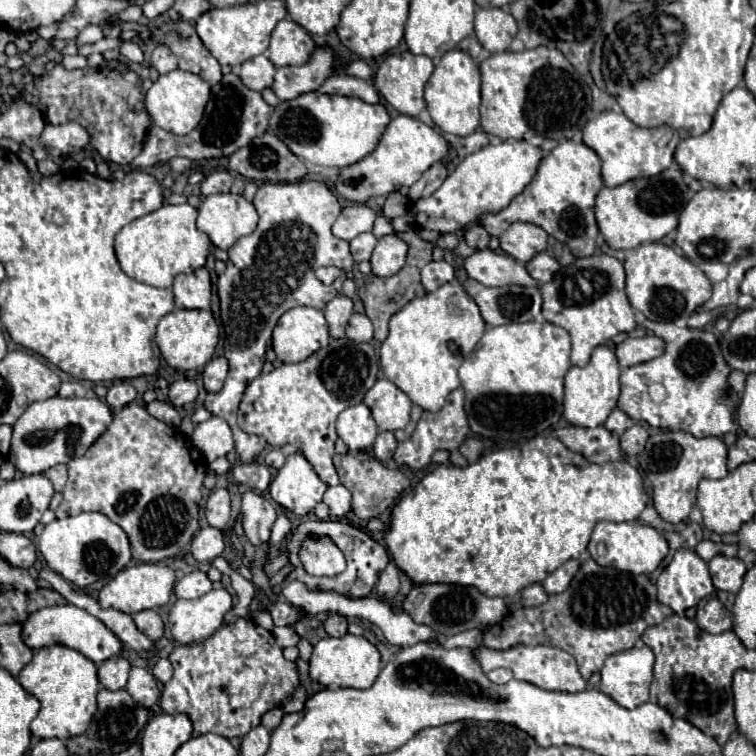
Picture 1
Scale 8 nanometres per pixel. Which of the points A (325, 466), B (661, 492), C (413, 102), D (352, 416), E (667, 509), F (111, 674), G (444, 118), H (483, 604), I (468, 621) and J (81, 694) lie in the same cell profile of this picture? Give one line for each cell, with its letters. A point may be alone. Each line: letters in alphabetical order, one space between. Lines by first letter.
A
B E
C
D
F
G
H I
J

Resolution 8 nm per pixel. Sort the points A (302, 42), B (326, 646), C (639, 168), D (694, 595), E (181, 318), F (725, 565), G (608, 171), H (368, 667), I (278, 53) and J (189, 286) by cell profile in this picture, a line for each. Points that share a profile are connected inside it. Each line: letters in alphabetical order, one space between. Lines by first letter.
A I
B H
C G
D
E
F
J

